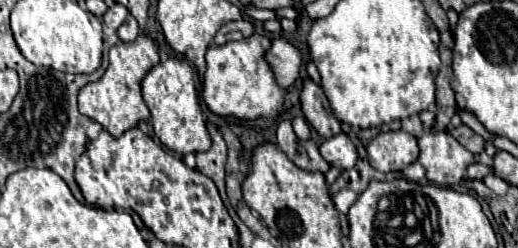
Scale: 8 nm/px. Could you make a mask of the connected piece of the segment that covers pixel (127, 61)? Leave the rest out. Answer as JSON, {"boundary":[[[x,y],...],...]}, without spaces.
{"boundary":[[[138,36],[136,42],[120,42],[118,46],[110,48],[110,66],[104,76],[96,82],[86,84],[78,94],[78,106],[84,116],[102,124],[114,138],[122,136],[126,130],[138,126],[138,122],[150,118],[150,110],[142,100],[140,82],[146,72],[158,64],[158,50],[150,36]]]}

